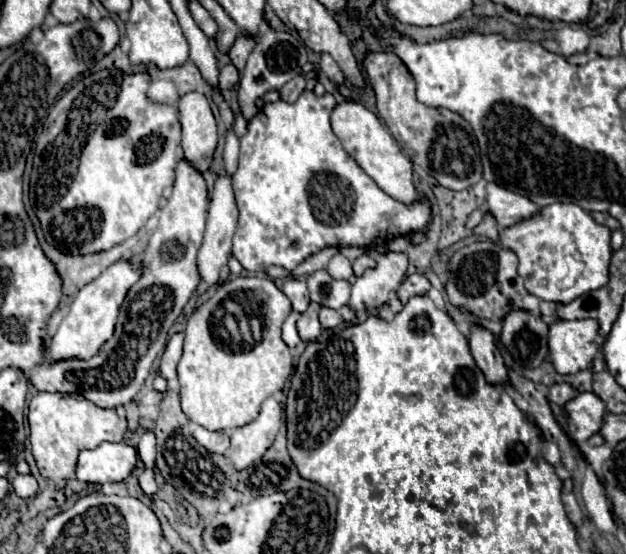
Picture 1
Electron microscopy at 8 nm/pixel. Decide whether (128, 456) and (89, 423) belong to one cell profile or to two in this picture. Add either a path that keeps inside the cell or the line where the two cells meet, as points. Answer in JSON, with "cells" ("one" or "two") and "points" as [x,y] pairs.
{"cells":"two","points":[[75,476],[75,468],[80,451],[96,449],[96,447],[105,442],[121,443],[127,441]]}

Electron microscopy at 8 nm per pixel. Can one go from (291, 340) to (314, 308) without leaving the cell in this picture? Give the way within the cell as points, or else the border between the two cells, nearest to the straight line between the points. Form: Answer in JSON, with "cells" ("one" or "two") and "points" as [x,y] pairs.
{"cells":"two","points":[[301,314],[301,317],[298,319],[298,322],[296,323],[301,341]]}

